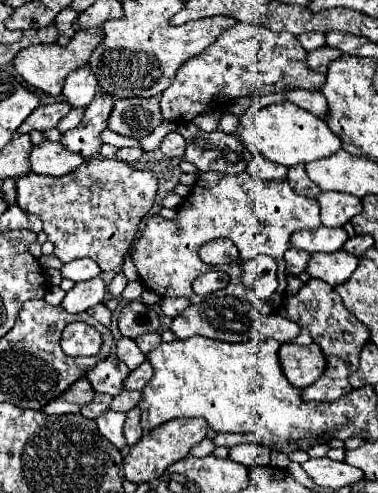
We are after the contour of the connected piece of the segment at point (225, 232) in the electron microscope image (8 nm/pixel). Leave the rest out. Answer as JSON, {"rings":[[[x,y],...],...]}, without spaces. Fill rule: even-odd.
{"rings":[[[209,171],[209,173],[199,173],[197,183],[193,185],[191,193],[183,199],[181,207],[177,209],[175,219],[165,219],[165,217],[159,217],[159,215],[153,215],[153,217],[147,219],[147,223],[141,231],[141,237],[133,247],[133,261],[135,261],[139,277],[141,277],[141,281],[145,283],[147,289],[155,291],[161,297],[187,297],[191,303],[199,303],[201,295],[195,295],[193,289],[191,289],[193,281],[199,275],[207,273],[207,265],[199,259],[199,247],[205,245],[211,239],[219,239],[219,237],[231,239],[235,243],[235,247],[239,249],[239,263],[235,263],[235,265],[229,263],[229,265],[221,265],[221,267],[215,267],[215,269],[225,271],[227,275],[231,275],[231,281],[233,281],[233,275],[241,275],[241,271],[243,271],[241,263],[249,261],[249,257],[257,257],[259,253],[271,255],[279,265],[279,271],[277,271],[279,289],[275,291],[275,295],[271,295],[271,299],[267,303],[273,309],[277,309],[285,299],[287,281],[285,281],[283,253],[291,247],[289,239],[299,229],[317,229],[317,227],[321,227],[317,199],[297,195],[287,181],[269,181],[267,183],[263,179],[253,179],[247,171],[243,171],[239,175],[223,175],[223,173]]]}

